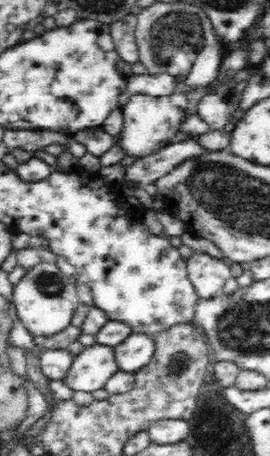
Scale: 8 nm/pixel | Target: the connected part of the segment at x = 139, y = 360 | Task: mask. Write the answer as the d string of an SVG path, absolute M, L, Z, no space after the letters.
M129 334L121 343L112 347L112 354L119 372L135 373L151 361L153 340L149 335Z

